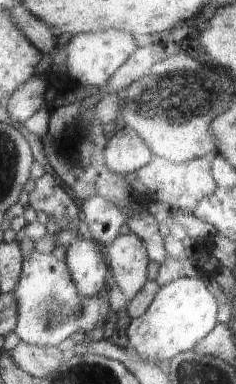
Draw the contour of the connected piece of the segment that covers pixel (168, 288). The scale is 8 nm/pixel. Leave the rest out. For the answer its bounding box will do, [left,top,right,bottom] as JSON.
[128,277,220,365]

